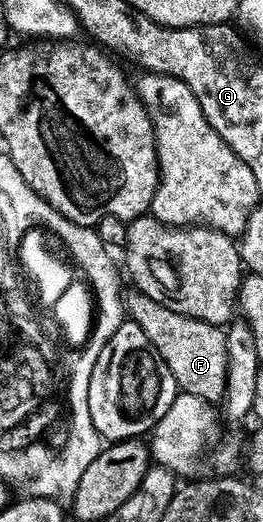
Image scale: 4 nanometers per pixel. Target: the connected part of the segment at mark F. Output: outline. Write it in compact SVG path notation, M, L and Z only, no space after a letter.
M139 293L127 296L126 315L138 325L138 329L142 329L142 333L146 333L150 345L154 345L162 361L166 361L166 369L170 369L180 391L202 397L213 405L223 400L228 376L226 331L223 326L174 313L174 309L166 309L166 305L158 305L158 301Z

